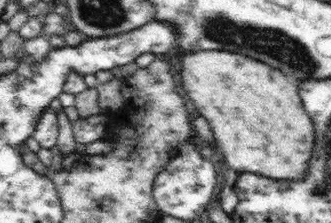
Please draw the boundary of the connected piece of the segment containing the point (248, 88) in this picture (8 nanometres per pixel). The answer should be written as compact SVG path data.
M207 50L187 52L181 57L179 80L195 109L209 121L215 136L214 145L224 155L229 167L239 173L257 173L271 180L303 180L308 176L309 157L315 144L315 125L301 105L301 97L297 95L299 87L285 79L281 71L239 53Z

